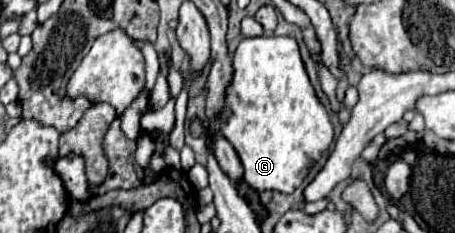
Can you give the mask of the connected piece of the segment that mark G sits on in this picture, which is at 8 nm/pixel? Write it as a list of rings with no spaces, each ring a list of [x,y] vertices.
[[[276,35],[246,37],[246,39],[240,41],[238,49],[236,49],[234,55],[232,55],[232,69],[234,69],[234,71],[232,71],[232,81],[230,81],[230,85],[228,85],[226,93],[224,93],[224,111],[222,111],[226,123],[222,123],[220,131],[222,131],[222,135],[232,143],[232,147],[236,149],[236,153],[238,153],[238,157],[240,157],[240,163],[242,163],[242,167],[244,167],[244,181],[246,181],[252,189],[256,189],[256,191],[274,189],[274,191],[280,191],[280,193],[292,193],[292,191],[304,181],[304,177],[308,175],[312,163],[316,163],[316,161],[322,157],[322,153],[330,147],[330,143],[332,143],[332,139],[334,139],[334,127],[332,127],[332,123],[330,123],[330,115],[328,115],[328,111],[324,109],[324,105],[318,101],[318,97],[316,97],[316,93],[314,93],[314,89],[312,89],[312,85],[310,85],[310,81],[308,81],[308,75],[306,75],[306,71],[304,71],[302,59],[300,59],[298,43],[296,43],[296,39],[292,39],[292,37],[276,37]]]

